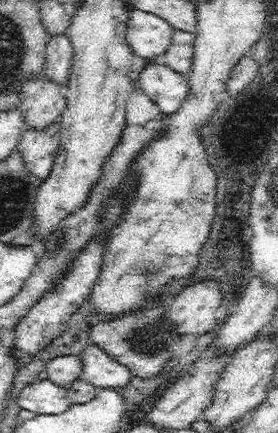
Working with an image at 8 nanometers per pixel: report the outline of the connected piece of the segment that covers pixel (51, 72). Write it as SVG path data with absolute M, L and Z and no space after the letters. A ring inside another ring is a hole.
M66 34L50 36L46 45L43 74L64 88L69 79L72 59L73 50L68 36Z

